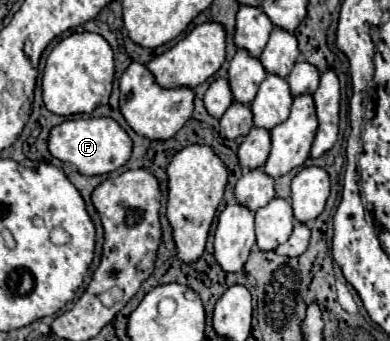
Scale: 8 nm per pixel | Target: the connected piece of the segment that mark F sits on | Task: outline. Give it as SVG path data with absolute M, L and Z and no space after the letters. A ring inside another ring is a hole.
M110 117L68 119L50 131L48 151L56 159L72 163L80 175L108 175L128 161L132 141Z

